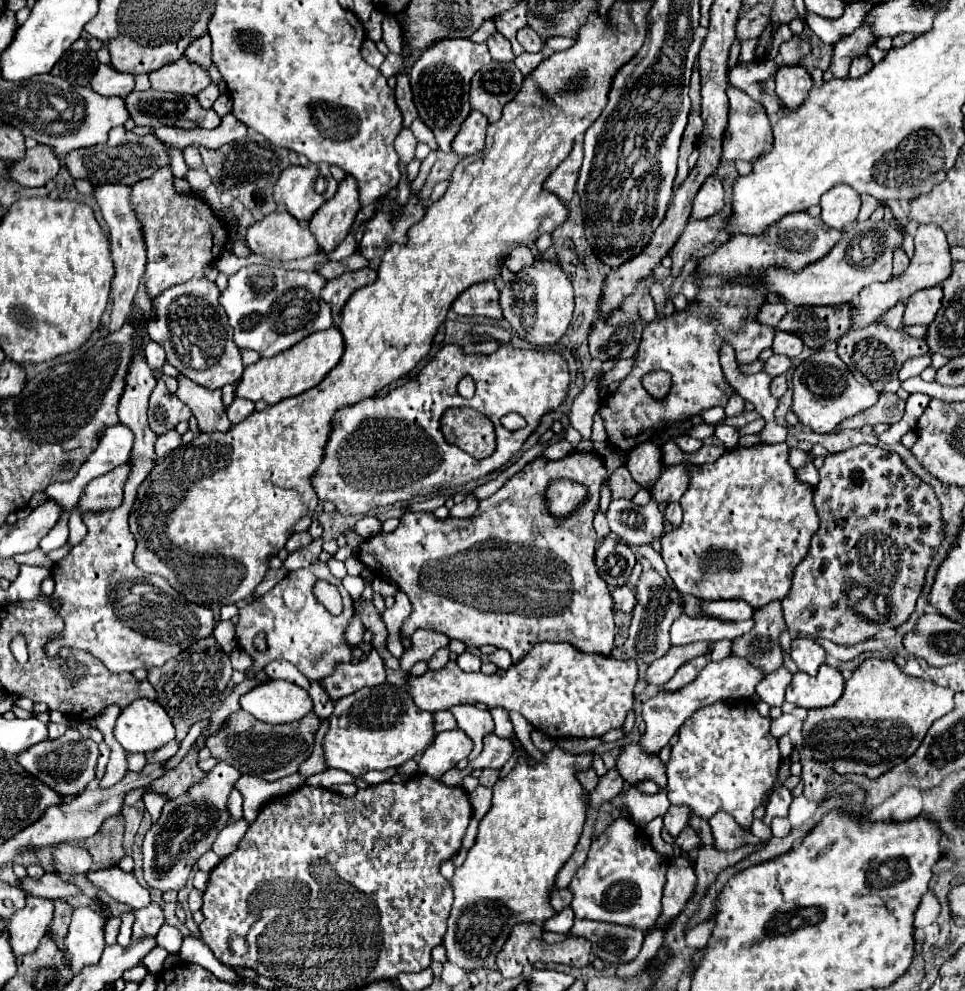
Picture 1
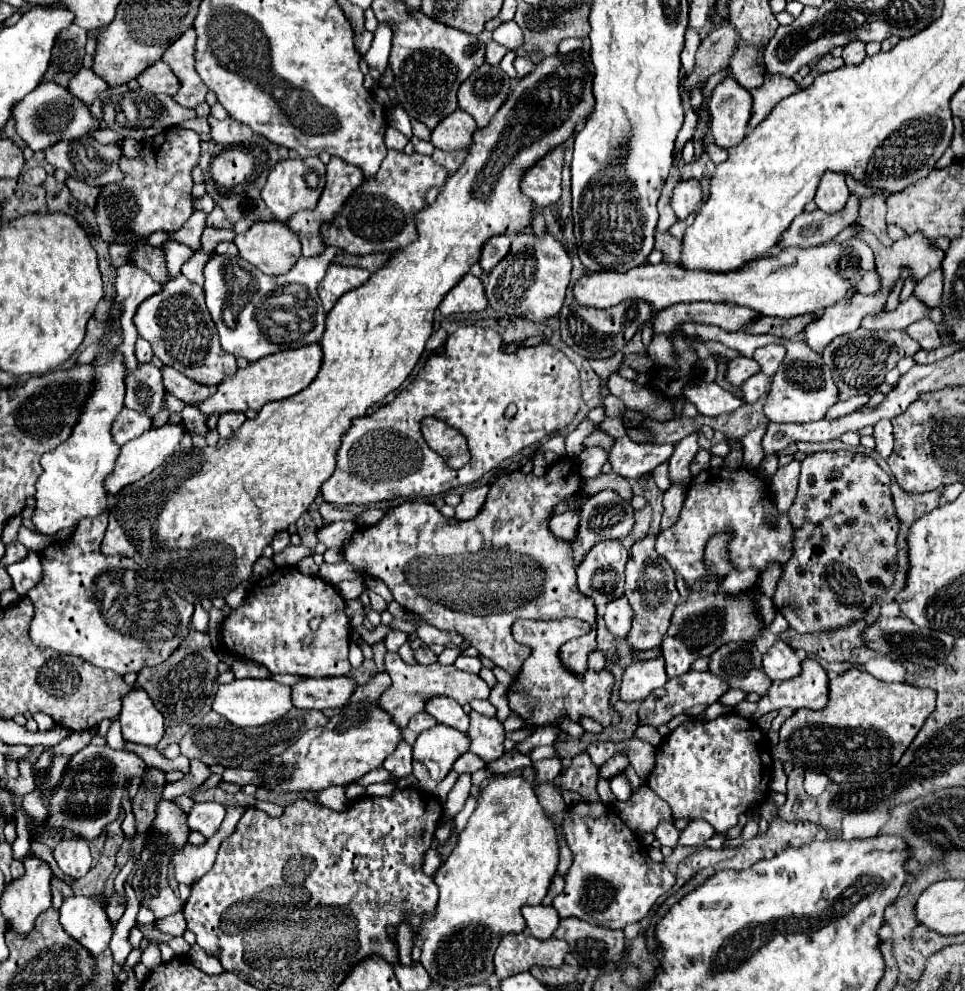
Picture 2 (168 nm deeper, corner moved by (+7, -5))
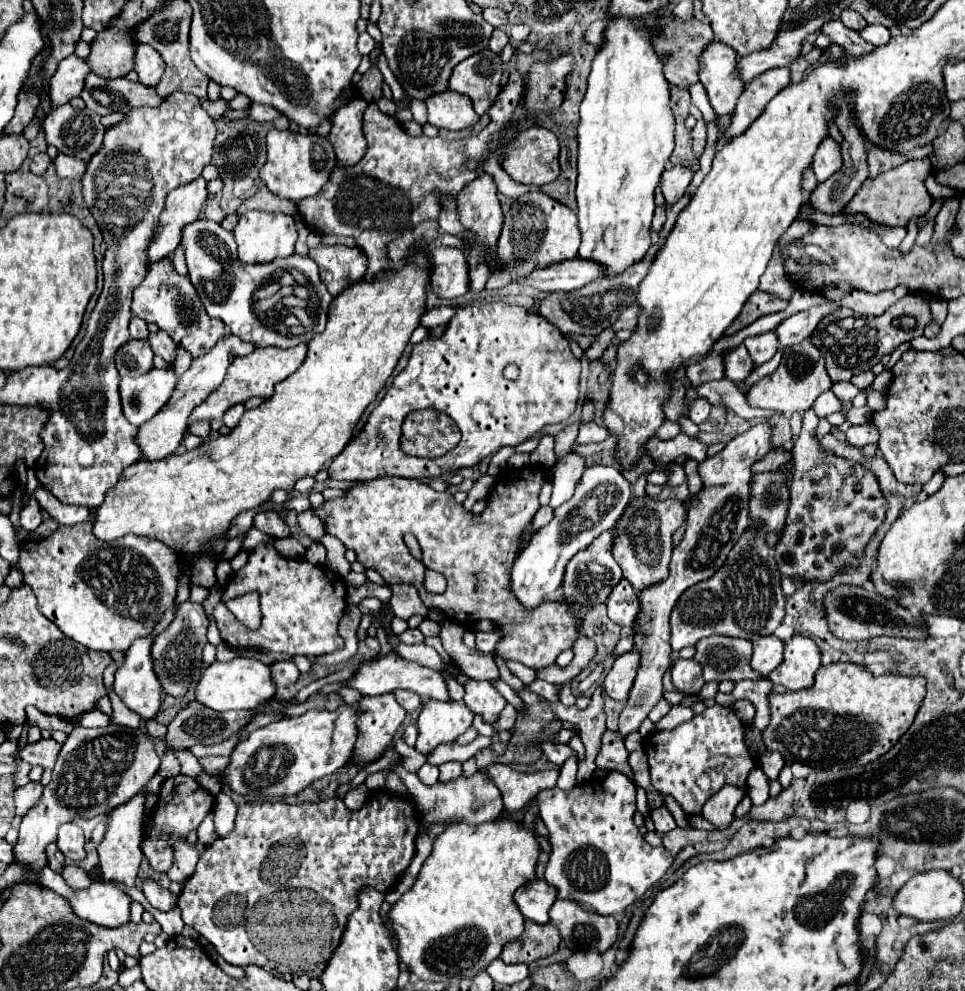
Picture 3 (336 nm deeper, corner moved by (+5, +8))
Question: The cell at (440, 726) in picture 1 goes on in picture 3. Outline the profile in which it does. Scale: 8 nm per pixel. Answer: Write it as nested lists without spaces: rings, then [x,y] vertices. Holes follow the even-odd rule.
[[[396,690],[394,696],[396,696],[396,700],[402,704],[402,708],[406,712],[414,712],[414,710],[418,710],[422,706],[422,698],[418,694],[410,692],[410,690]]]

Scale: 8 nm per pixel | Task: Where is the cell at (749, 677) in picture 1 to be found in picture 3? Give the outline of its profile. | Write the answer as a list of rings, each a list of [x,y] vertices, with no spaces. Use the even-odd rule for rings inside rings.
[[[676,658],[672,664],[672,684],[678,692],[684,694],[700,692],[702,686],[706,684],[702,678],[702,666],[698,666],[698,662],[694,660]]]

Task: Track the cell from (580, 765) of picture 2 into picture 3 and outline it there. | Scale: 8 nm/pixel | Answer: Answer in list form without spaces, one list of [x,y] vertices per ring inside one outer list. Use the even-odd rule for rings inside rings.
[[[546,742],[546,744],[542,744],[542,752],[544,752],[546,758],[548,758],[550,762],[554,762],[558,768],[560,768],[568,758],[576,758],[576,752],[574,752],[568,744],[556,746],[556,744],[552,744],[552,742]]]

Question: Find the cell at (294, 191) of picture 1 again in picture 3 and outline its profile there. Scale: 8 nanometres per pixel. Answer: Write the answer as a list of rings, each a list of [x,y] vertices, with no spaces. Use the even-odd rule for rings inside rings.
[[[270,130],[268,136],[268,160],[260,170],[260,178],[270,192],[280,198],[300,202],[306,196],[318,194],[318,190],[328,180],[330,172],[336,166],[334,148],[328,138],[320,138],[316,134],[292,134],[290,130]]]

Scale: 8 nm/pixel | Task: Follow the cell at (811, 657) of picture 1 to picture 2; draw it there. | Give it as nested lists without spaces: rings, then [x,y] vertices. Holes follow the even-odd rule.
[[[776,641],[762,659],[762,669],[764,673],[772,679],[792,679],[794,675],[800,673],[800,659],[796,657],[794,649],[788,647],[782,641]]]

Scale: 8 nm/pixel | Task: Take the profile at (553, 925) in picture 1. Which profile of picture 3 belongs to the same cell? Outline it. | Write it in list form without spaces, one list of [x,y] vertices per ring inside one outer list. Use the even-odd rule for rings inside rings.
[[[536,878],[514,892],[514,902],[518,904],[524,918],[530,918],[538,924],[546,924],[550,920],[548,910],[556,902],[556,890],[546,880]]]

